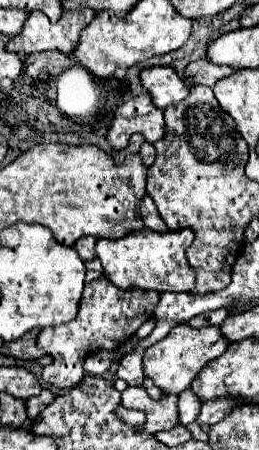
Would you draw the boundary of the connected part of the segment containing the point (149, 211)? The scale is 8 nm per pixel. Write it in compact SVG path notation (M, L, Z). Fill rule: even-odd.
M145 195L145 197L141 199L139 215L141 215L145 227L149 227L151 231L157 231L157 233L165 233L165 231L169 231L167 225L163 223L163 219L161 219L161 215L159 215L159 211L157 211L153 199L151 199L149 195Z

